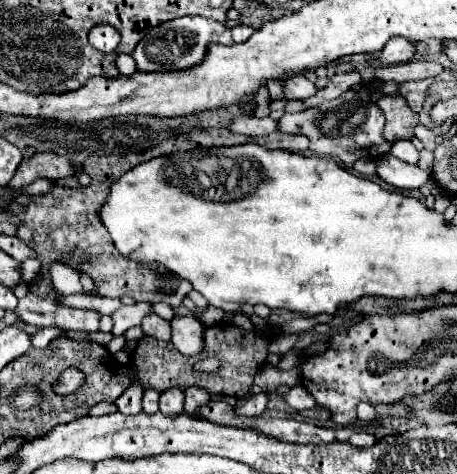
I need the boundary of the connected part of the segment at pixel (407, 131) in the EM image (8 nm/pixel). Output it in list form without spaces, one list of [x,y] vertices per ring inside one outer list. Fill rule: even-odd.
[[[389,95],[389,97],[379,97],[377,105],[385,113],[385,129],[383,137],[389,143],[401,141],[401,139],[413,139],[413,129],[419,123],[419,115],[409,109],[407,101],[399,95]]]

